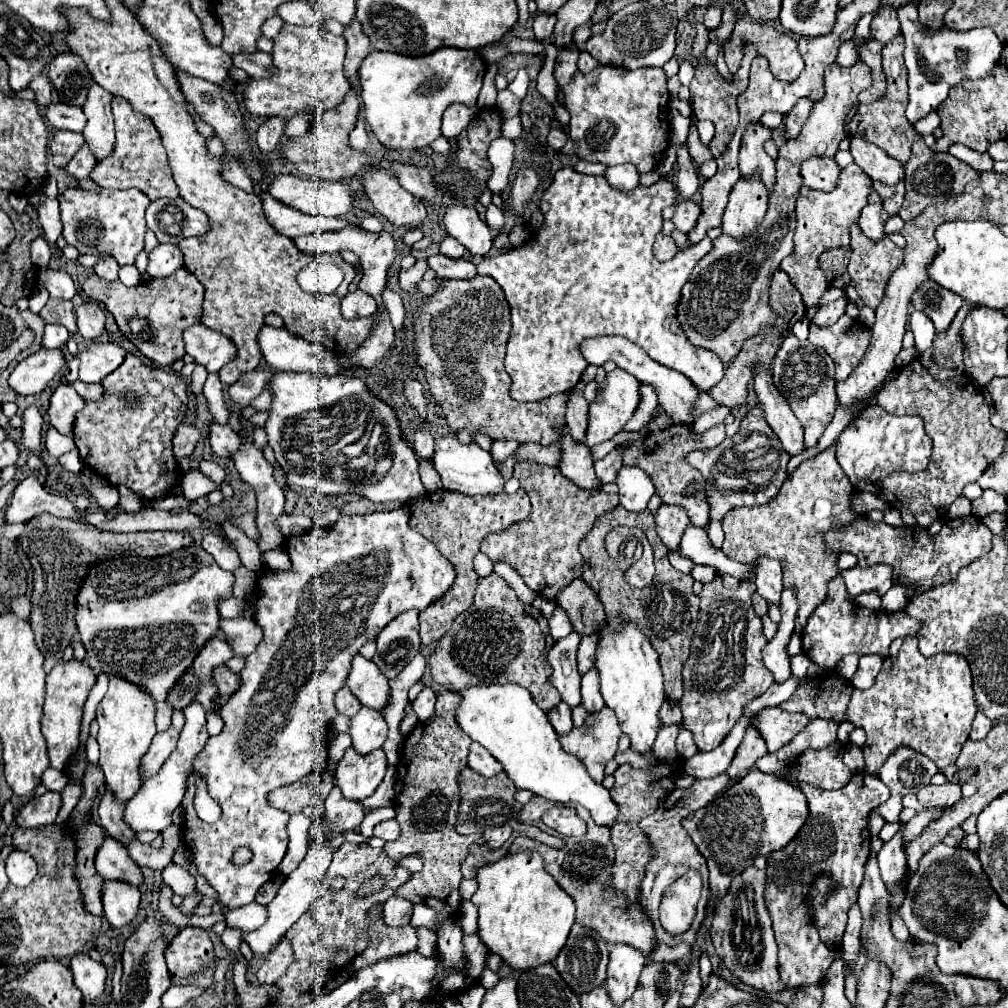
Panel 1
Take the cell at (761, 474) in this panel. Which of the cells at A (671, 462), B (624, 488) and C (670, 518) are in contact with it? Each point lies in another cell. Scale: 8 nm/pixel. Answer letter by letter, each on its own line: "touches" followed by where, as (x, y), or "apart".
A: touches (701, 473)
B: apart
C: apart

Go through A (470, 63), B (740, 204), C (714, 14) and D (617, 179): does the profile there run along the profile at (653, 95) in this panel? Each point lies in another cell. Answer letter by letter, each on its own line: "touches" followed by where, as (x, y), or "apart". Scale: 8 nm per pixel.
A: apart
B: apart
C: apart
D: touches (626, 162)

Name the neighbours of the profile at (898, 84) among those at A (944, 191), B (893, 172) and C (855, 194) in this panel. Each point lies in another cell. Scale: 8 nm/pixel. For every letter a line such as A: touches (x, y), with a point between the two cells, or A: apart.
A: touches (910, 150)
B: touches (877, 146)
C: apart

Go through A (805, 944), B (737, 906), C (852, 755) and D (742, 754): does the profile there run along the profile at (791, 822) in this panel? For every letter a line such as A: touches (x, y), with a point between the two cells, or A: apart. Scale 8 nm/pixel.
A: touches (801, 827)
B: touches (730, 884)
C: apart
D: touches (742, 774)

